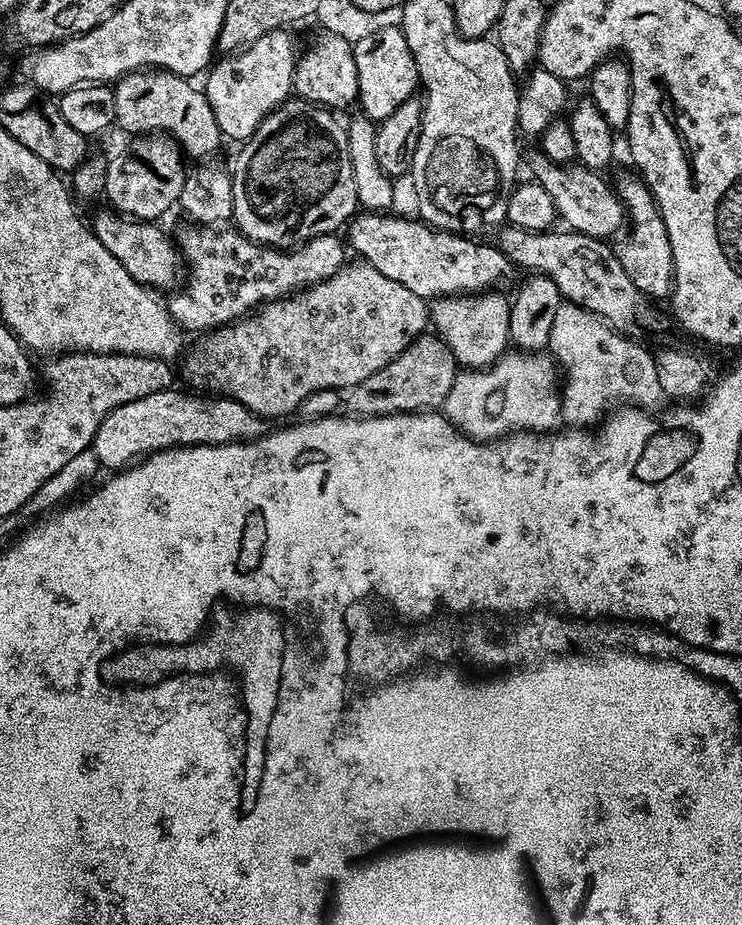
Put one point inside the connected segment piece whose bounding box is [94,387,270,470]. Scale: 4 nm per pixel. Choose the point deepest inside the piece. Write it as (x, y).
(169, 419)

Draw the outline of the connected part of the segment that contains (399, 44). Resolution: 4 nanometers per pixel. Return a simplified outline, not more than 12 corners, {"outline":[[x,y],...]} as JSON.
{"outline":[[399,27],[353,43],[358,108],[390,118],[418,92]]}

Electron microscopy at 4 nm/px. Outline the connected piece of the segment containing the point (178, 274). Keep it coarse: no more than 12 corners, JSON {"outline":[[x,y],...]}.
{"outline":[[111,207],[93,234],[152,290],[182,280],[182,257],[160,224]]}

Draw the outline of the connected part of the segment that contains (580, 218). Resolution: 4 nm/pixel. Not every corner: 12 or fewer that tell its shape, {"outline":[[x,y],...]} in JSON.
{"outline":[[533,151],[534,180],[573,232],[607,241],[624,203],[595,168]]}

